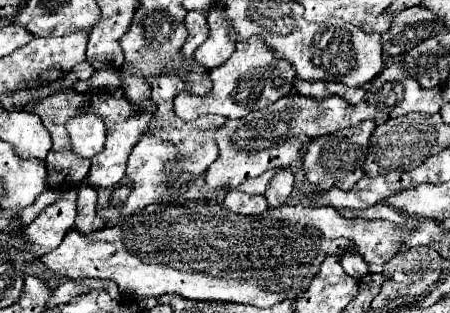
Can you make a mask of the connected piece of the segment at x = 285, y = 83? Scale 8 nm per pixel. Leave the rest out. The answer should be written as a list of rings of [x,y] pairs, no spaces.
[[[253,36],[247,42],[237,42],[233,56],[223,66],[211,70],[209,78],[213,82],[213,90],[207,96],[199,98],[199,96],[191,96],[187,92],[181,92],[177,96],[175,114],[181,116],[181,120],[195,120],[201,114],[243,118],[253,110],[267,108],[291,92],[293,80],[295,80],[295,70],[285,60],[275,58],[273,52],[261,42],[259,36]]]

